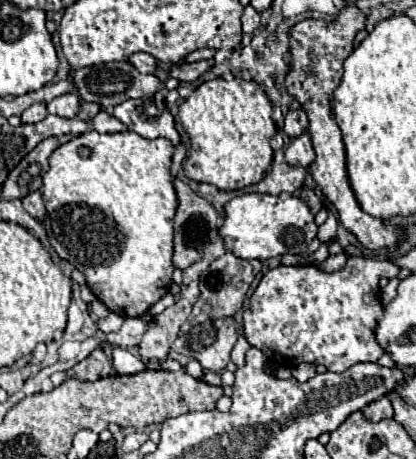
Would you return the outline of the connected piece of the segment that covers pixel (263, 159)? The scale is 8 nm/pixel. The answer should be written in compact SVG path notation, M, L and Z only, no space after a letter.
M222 77L204 81L200 87L192 91L188 99L184 99L184 103L180 105L178 119L184 131L188 133L190 145L192 145L190 155L184 163L184 175L188 179L216 185L222 191L236 191L248 185L256 185L268 171L272 163L272 153L274 153L270 147L270 139L276 133L276 125L272 121L272 103L258 83L244 81L238 77L234 77L232 81L226 81Z

